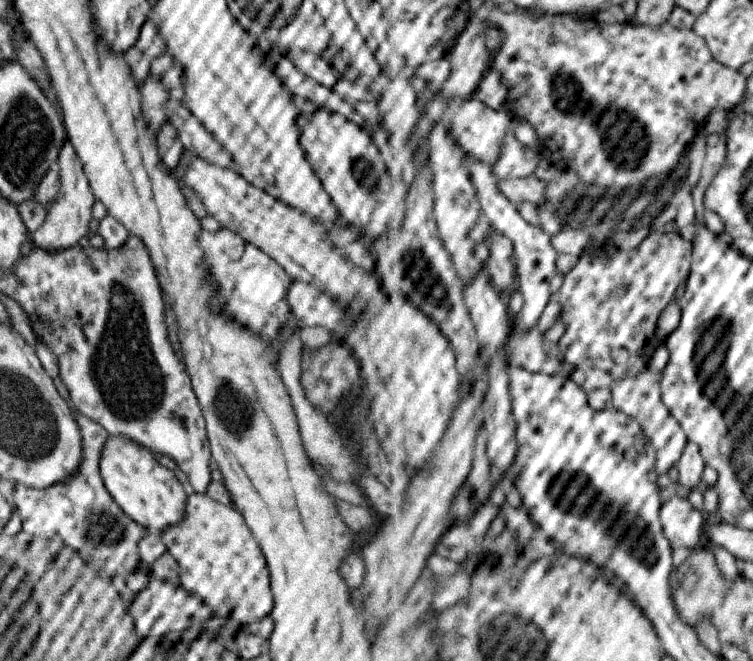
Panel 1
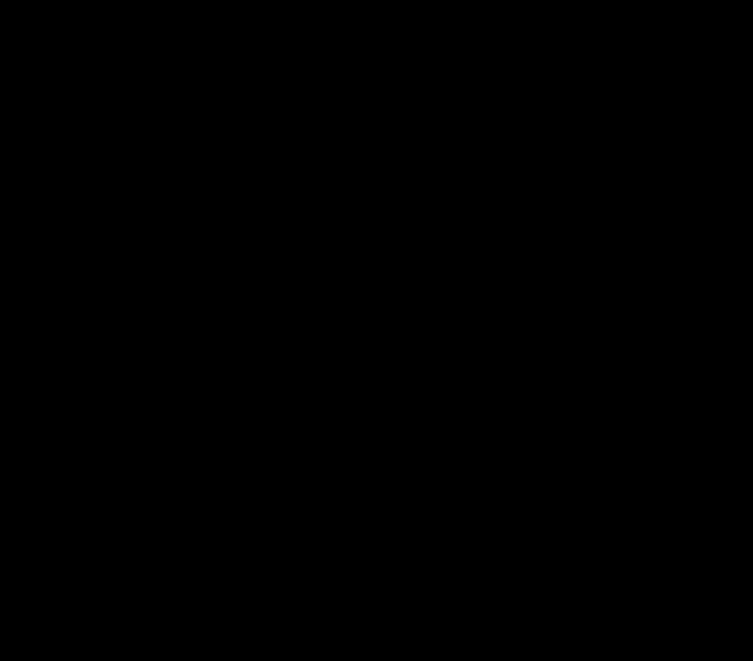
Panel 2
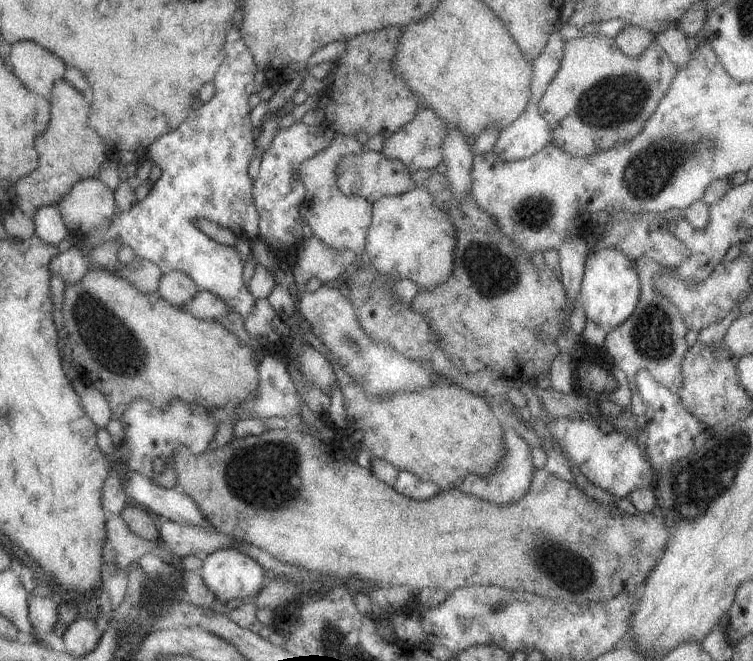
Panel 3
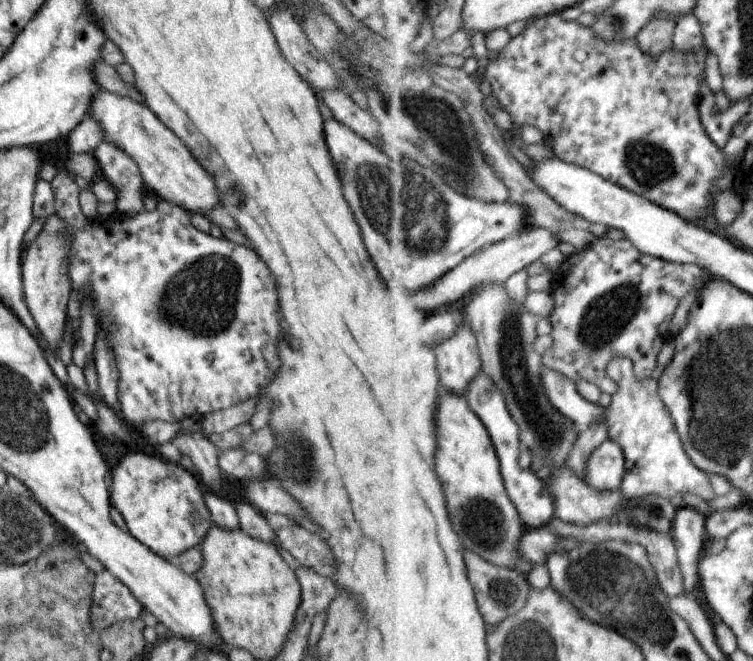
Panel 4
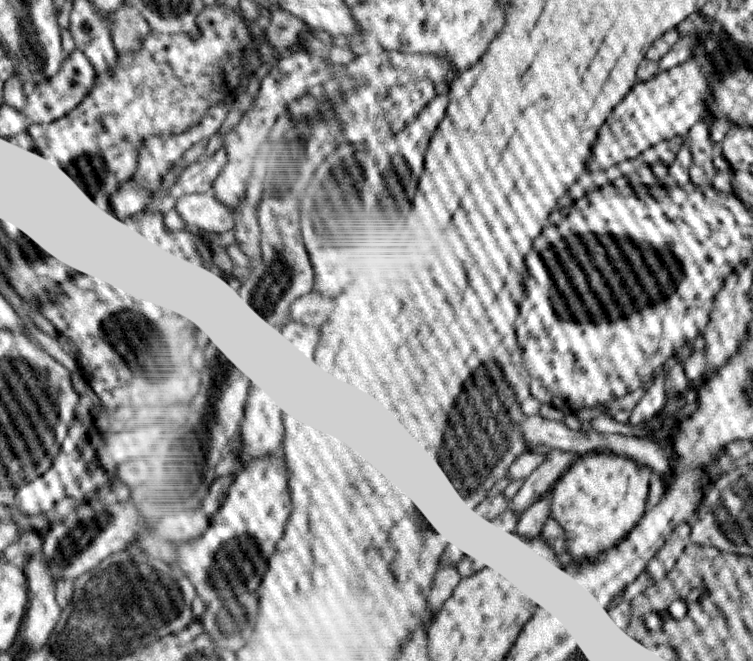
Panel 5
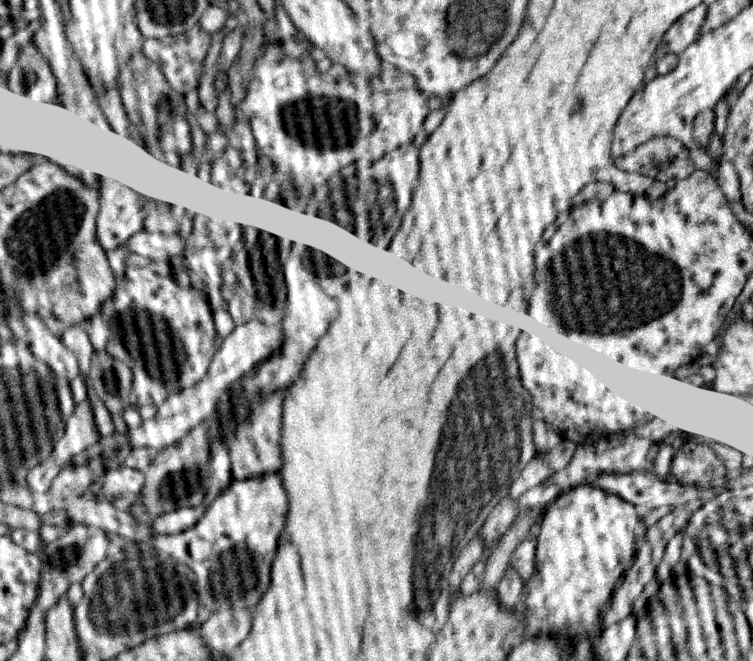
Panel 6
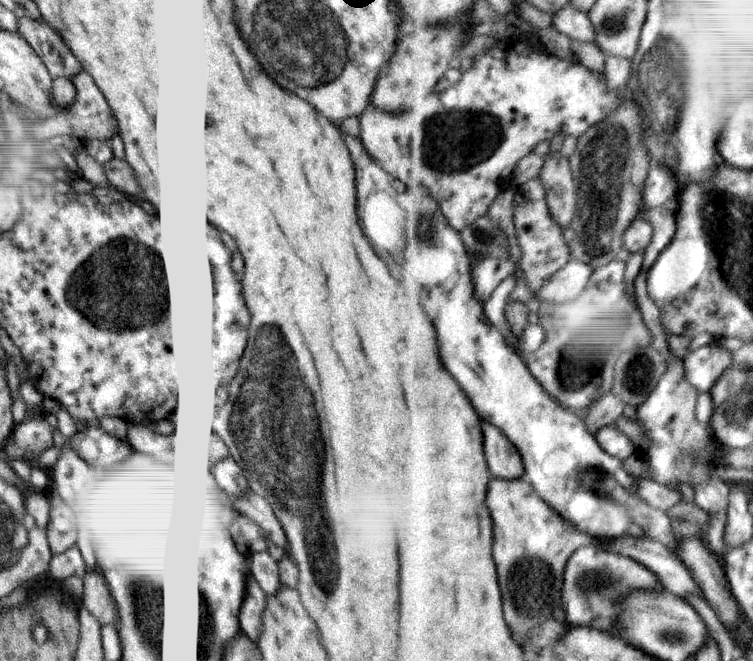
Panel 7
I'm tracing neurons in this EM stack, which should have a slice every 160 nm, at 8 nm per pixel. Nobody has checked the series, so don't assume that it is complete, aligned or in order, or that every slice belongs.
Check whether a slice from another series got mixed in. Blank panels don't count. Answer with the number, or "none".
3

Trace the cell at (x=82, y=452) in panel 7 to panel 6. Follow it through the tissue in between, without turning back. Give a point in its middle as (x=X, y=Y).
(x=631, y=455)

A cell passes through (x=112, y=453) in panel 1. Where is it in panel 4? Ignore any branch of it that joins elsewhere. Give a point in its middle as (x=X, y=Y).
(x=162, y=505)

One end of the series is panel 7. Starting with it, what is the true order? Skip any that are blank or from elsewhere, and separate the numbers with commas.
7, 6, 5, 4, 1

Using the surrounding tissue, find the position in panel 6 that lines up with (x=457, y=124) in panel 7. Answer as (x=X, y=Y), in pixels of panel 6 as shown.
(x=319, y=110)

